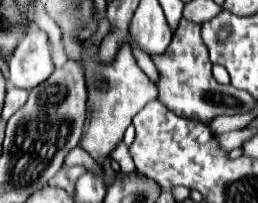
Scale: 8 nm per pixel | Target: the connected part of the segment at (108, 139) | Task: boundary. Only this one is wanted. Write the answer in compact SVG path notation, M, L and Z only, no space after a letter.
M124 43L118 51L116 59L110 65L96 63L98 49L94 49L86 63L86 87L88 87L88 105L94 109L90 115L90 125L86 135L80 141L80 147L84 147L98 163L102 163L104 157L110 155L110 151L116 147L116 143L122 139L126 127L130 125L130 119L152 99L156 99L156 87L152 81L144 75L144 71L136 65L136 59L130 51L130 45Z

